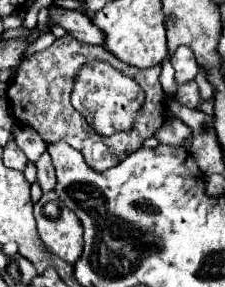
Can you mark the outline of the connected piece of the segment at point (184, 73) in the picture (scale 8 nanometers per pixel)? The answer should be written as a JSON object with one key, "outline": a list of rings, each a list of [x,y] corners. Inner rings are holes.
{"outline":[[[177,47],[177,51],[171,57],[171,63],[175,67],[177,85],[185,85],[187,81],[195,79],[195,75],[199,73],[199,65],[197,65],[195,55],[189,47]]]}

